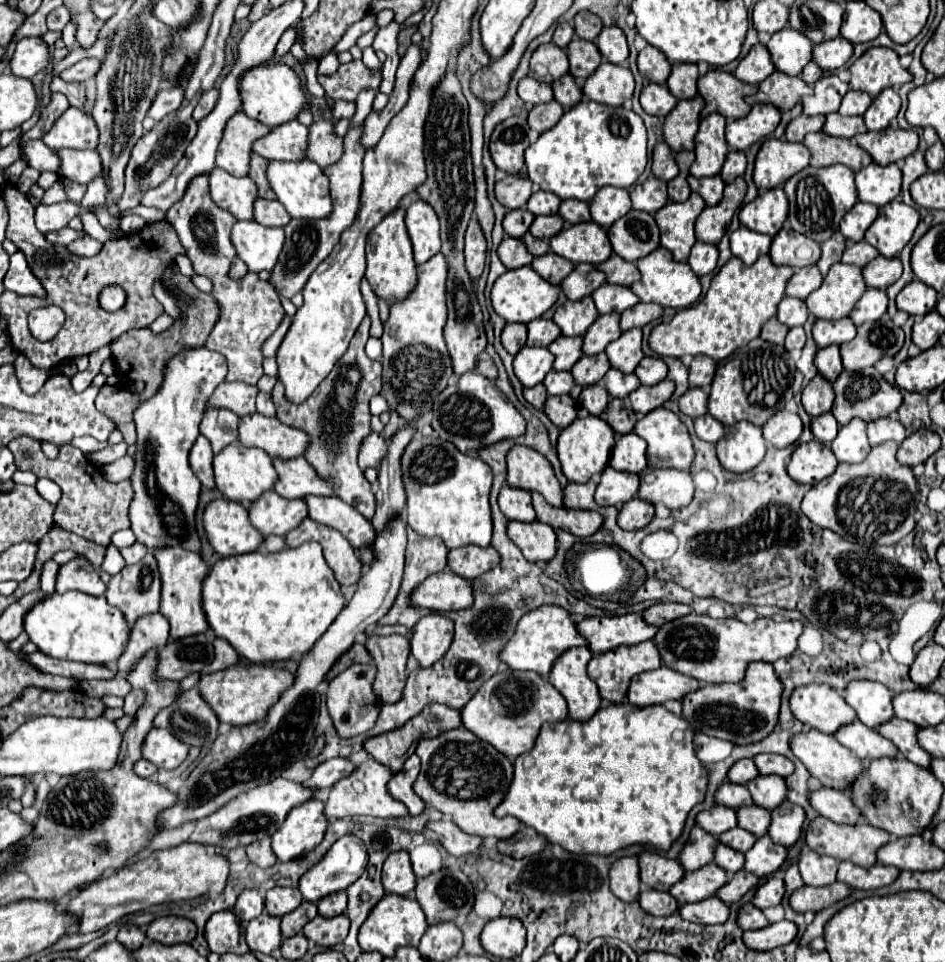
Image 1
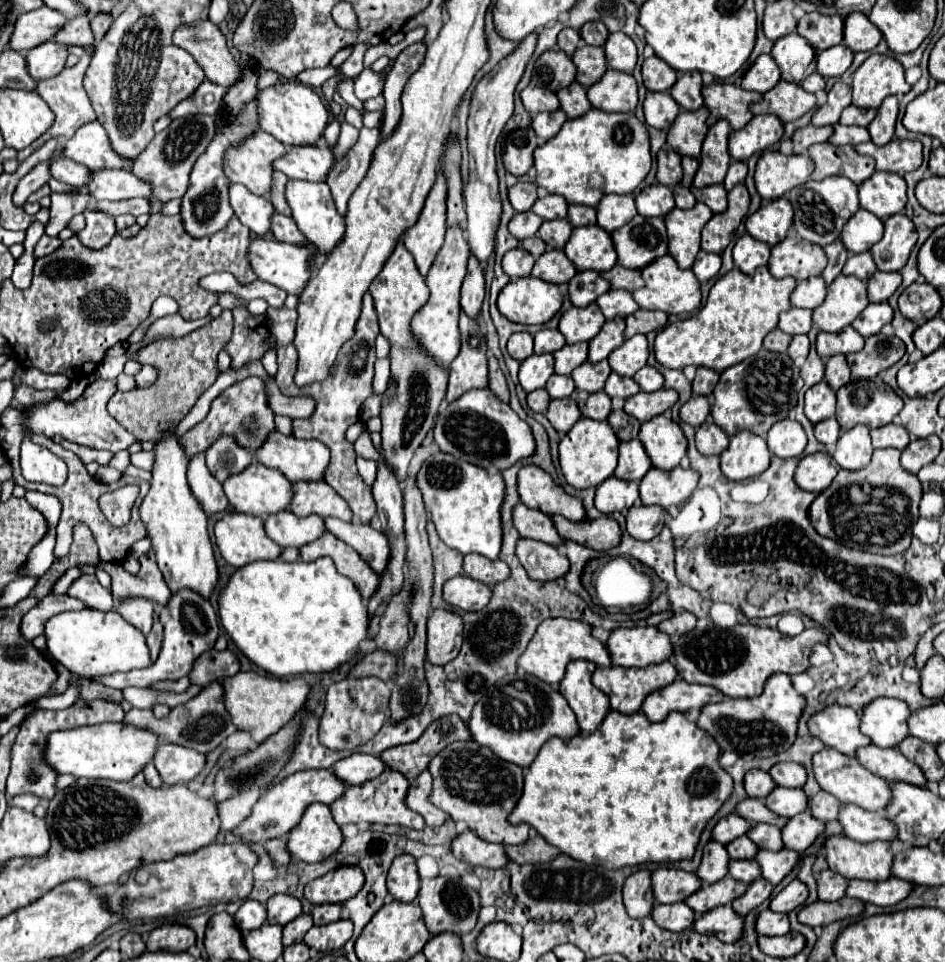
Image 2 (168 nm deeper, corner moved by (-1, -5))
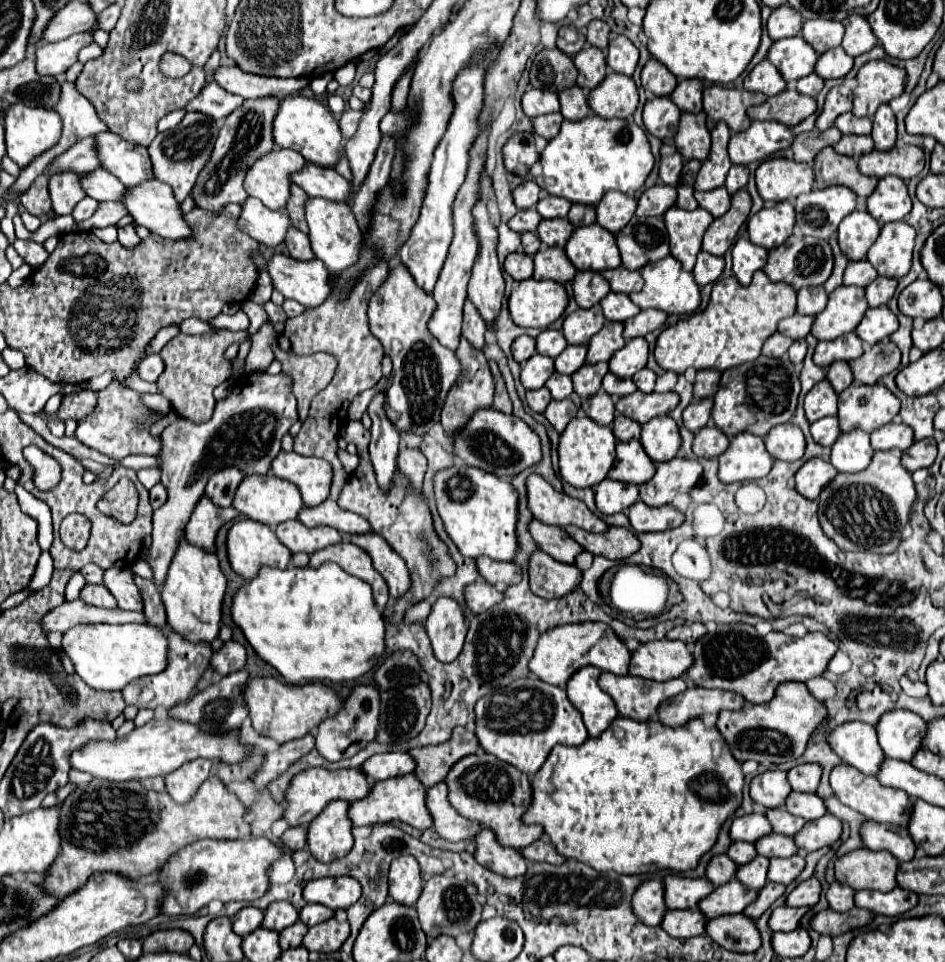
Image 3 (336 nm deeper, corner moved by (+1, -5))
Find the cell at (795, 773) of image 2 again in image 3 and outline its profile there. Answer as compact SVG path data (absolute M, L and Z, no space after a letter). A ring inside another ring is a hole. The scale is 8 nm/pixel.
M815 763L807 765L797 765L789 771L789 783L793 791L803 791L803 793L815 793L821 781L821 767Z

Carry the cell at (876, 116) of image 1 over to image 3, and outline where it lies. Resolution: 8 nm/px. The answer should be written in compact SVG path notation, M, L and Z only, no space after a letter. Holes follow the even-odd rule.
M881 105L877 113L873 115L873 133L875 149L879 151L889 151L895 145L897 137L897 125L895 125L895 115L889 105Z

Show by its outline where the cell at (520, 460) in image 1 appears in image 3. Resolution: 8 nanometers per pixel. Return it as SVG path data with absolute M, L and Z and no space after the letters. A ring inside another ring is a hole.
M531 475L527 479L527 495L529 509L541 523L557 527L575 525L593 533L605 533L609 529L607 523L591 513L583 501L555 491L539 475Z

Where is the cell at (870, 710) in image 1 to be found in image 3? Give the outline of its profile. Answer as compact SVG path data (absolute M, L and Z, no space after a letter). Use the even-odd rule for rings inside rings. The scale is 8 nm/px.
M891 711L889 715L883 715L877 725L879 745L885 757L907 763L921 749L925 731L927 723L911 711Z

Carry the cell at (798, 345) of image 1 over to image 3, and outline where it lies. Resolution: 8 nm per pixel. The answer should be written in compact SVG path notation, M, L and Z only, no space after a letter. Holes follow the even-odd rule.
M797 339L797 341L793 341L793 345L789 347L789 361L791 363L801 363L803 359L805 359L805 353L807 353L807 343L805 343L805 339Z

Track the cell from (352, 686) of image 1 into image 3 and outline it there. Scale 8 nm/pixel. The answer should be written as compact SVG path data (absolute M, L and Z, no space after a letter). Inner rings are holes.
M359 685L353 693L345 699L341 715L337 719L325 719L317 729L317 751L327 761L341 761L357 755L361 749L367 747L369 741L377 735L377 719L379 719L379 691L371 685Z

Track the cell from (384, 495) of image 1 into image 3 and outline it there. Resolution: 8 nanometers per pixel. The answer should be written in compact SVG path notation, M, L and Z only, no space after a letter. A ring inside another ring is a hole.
M401 263L389 271L389 279L369 301L371 333L381 341L385 355L393 361L391 385L385 389L385 411L397 431L425 435L439 423L445 397L461 375L461 363L455 351L443 347L427 329L427 323L437 309L435 299L413 283L413 277Z

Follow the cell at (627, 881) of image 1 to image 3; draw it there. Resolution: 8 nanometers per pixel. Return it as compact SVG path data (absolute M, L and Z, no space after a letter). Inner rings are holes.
M651 879L645 881L633 895L633 911L645 925L661 925L663 915L667 913L665 905L665 887L661 881Z

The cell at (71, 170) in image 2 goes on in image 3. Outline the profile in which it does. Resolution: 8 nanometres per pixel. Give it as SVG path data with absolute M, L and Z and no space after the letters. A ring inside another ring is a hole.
M97 169L89 173L89 179L85 179L85 193L93 199L109 199L109 201L123 201L127 187L109 171Z

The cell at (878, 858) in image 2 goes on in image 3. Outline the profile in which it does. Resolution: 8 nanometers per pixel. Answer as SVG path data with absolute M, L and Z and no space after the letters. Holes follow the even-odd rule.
M851 851L835 863L835 877L839 883L849 885L855 891L891 891L897 887L895 875L899 871L899 861L887 851Z

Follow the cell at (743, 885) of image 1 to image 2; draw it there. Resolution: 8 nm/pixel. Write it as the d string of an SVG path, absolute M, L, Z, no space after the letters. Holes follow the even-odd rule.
M759 877L759 879L755 879L753 883L749 883L749 887L747 887L747 891L741 895L741 897L737 897L733 903L731 903L731 907L739 913L739 915L747 915L751 909L755 909L757 905L761 905L769 895L771 895L771 883L767 883L763 877Z

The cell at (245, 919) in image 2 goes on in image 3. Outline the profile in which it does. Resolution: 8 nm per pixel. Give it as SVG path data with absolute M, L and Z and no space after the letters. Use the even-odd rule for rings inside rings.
M243 907L235 917L233 917L233 931L241 937L247 937L251 931L259 929L263 921L263 911L257 907Z

